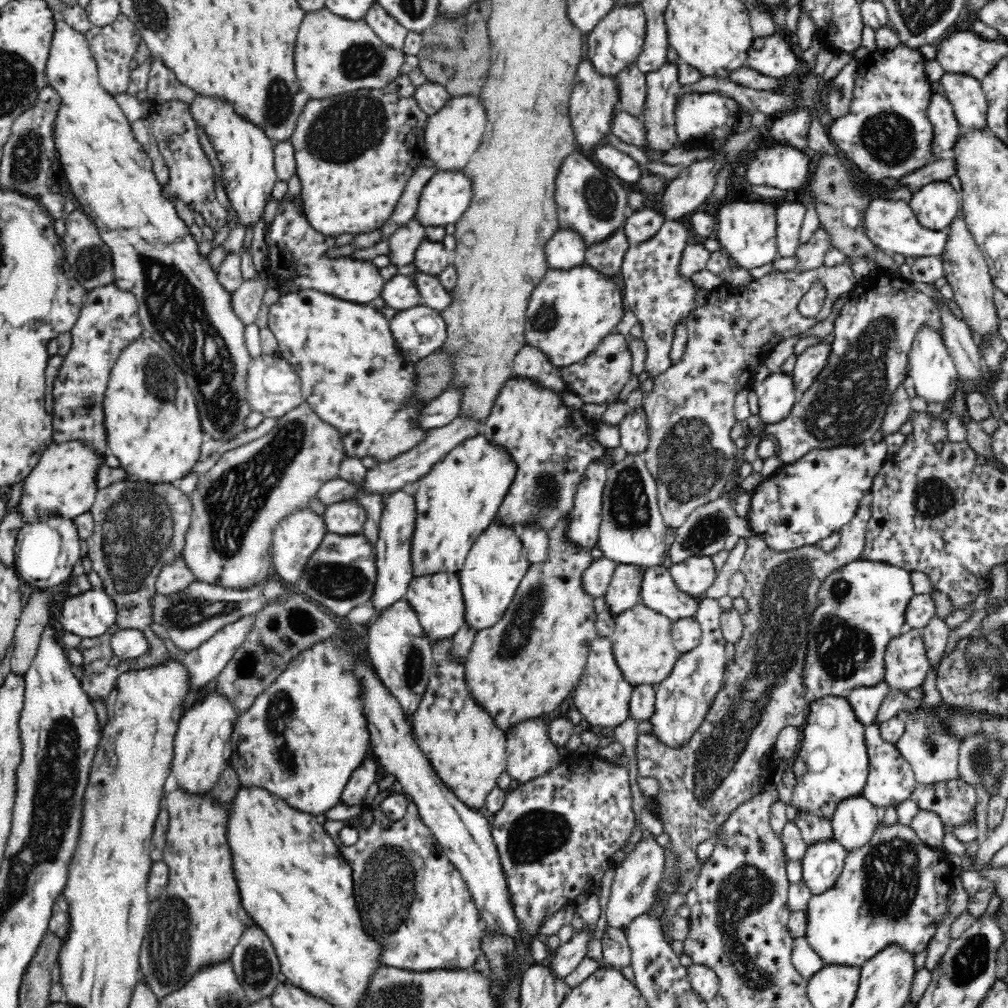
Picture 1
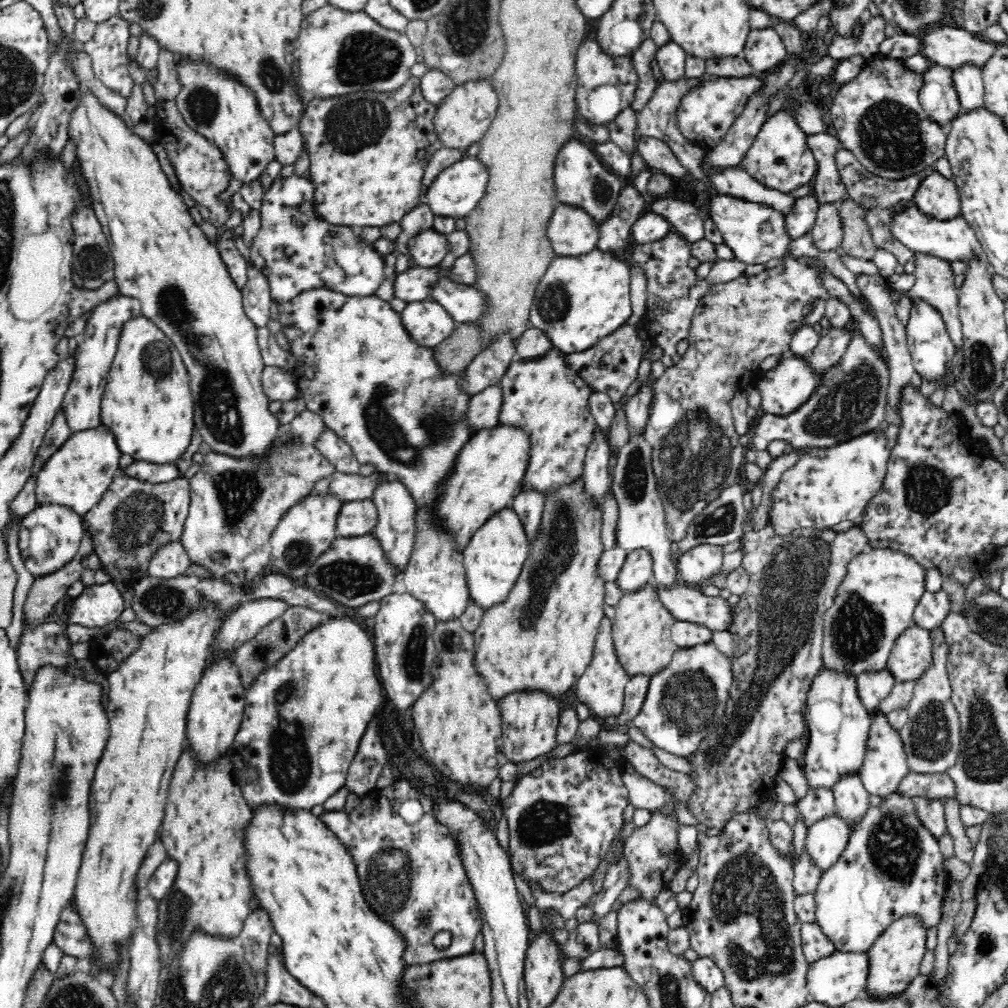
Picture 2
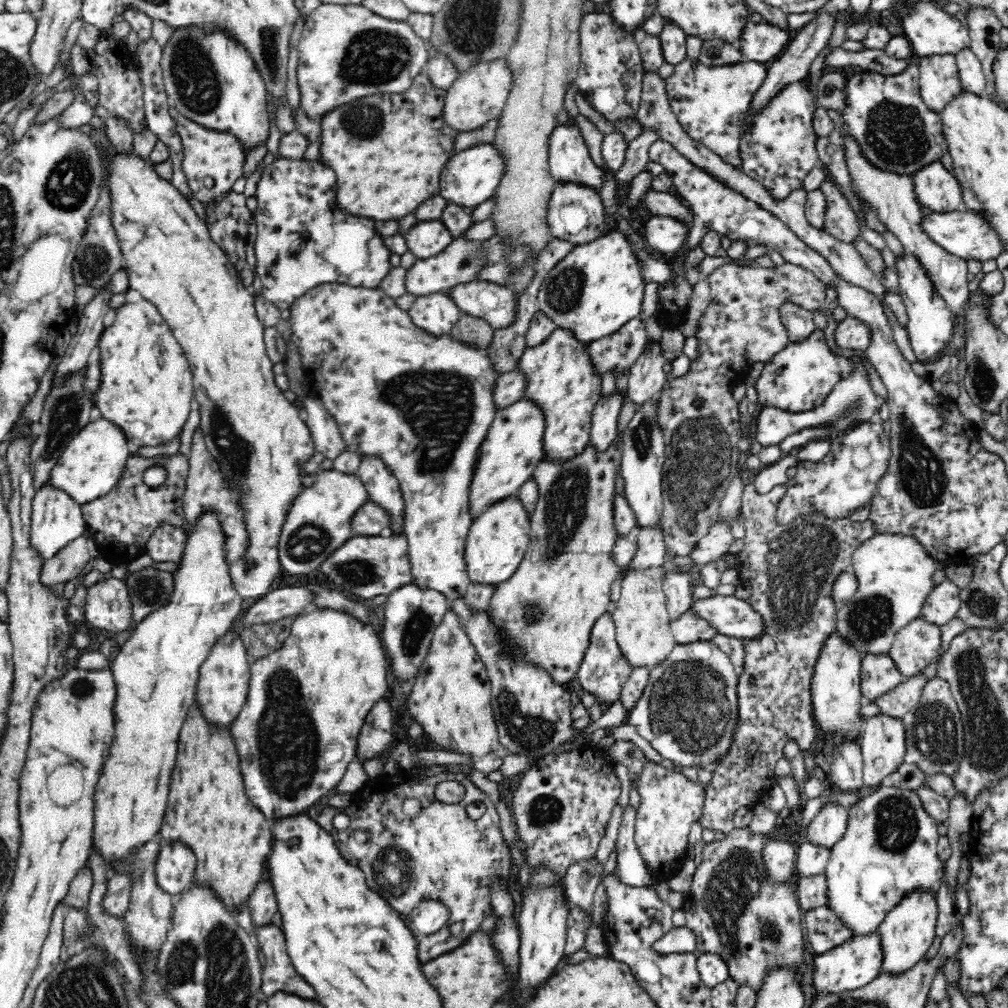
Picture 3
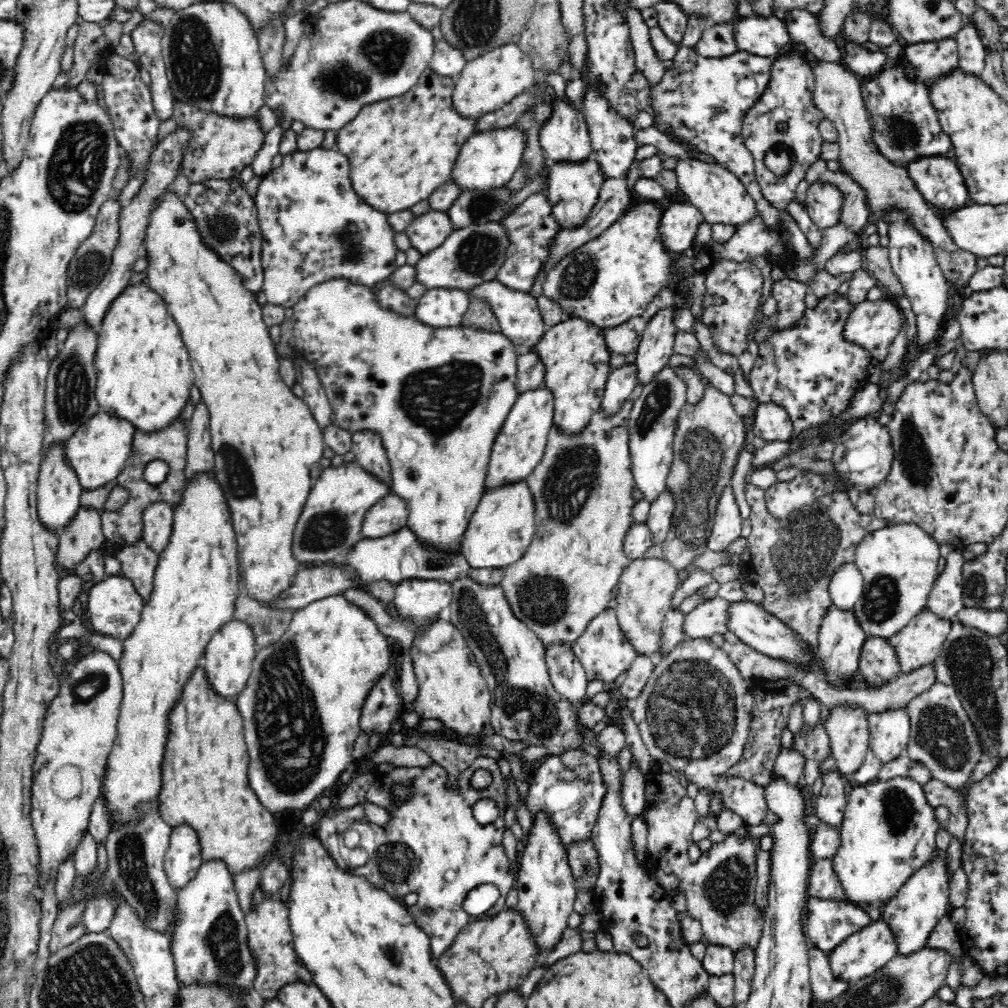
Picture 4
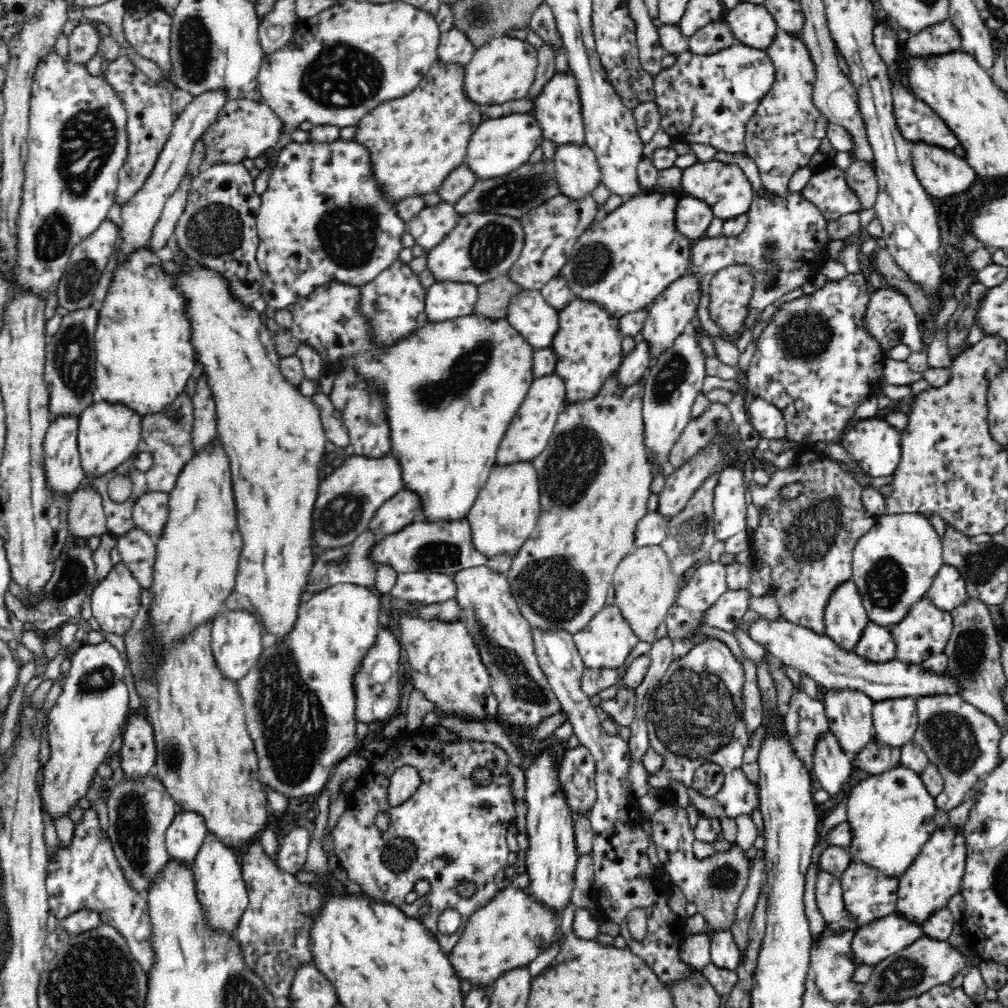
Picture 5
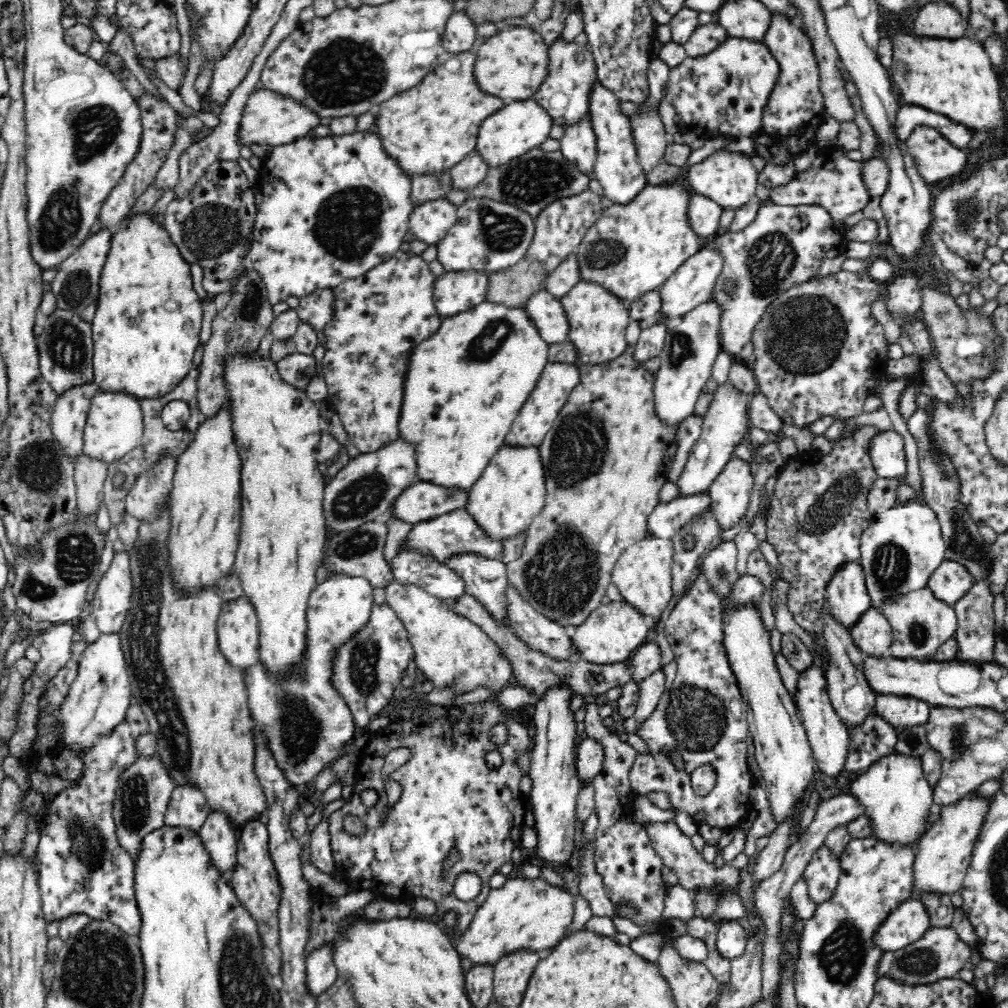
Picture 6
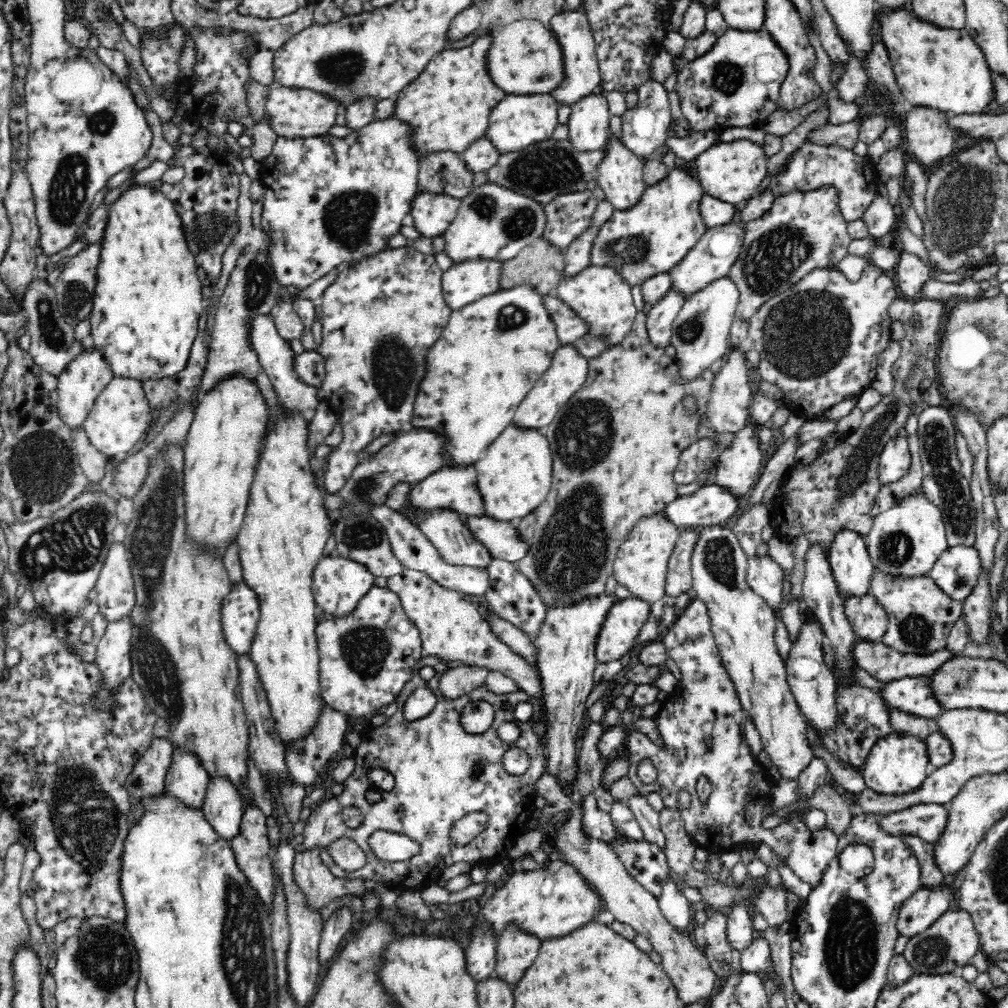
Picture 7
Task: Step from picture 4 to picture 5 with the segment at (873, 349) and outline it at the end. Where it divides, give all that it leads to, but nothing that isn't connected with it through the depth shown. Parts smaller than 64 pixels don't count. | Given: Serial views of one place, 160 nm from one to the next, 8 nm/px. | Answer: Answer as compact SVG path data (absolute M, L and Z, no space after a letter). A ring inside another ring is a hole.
M885 286L874 291L870 301L868 315L866 315L867 323L874 337L884 347L886 354L888 349L896 345L908 345L912 353L926 352L926 344L918 324L920 317L914 311L906 294L892 286Z

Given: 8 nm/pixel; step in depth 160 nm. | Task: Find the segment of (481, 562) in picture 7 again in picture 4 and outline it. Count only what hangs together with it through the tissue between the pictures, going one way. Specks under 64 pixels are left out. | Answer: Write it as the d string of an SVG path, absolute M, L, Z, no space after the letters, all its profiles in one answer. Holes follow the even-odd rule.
M466 573L453 581L451 587L453 600L450 604L450 621L461 630L486 680L491 695L491 728L494 728L495 733L528 745L548 747L548 755L559 755L580 748L584 742L575 726L574 710L566 699L554 691L550 682L545 662L545 645L522 619L514 615L502 585L480 584Z

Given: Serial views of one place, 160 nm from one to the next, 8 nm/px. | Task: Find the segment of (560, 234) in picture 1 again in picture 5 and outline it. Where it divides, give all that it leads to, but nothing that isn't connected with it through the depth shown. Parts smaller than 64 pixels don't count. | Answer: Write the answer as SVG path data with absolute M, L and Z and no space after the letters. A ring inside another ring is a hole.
M586 142L559 144L555 150L554 164L559 188L569 198L582 200L592 195L592 190L602 183L596 155Z

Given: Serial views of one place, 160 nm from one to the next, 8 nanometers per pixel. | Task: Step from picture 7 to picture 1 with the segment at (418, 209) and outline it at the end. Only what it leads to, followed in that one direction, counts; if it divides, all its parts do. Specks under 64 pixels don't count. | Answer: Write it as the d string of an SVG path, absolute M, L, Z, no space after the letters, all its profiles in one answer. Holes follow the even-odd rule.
M425 239L416 248L413 264L416 268L429 275L440 276L446 266L452 262L449 252L443 242L433 242Z

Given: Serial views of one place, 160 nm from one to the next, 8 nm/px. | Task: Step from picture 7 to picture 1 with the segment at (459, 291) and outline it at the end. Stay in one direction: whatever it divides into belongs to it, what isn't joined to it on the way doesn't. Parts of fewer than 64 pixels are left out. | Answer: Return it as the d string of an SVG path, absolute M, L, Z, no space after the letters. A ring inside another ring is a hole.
M423 304L398 311L390 320L390 327L402 353L416 362L444 347L448 336L441 312Z

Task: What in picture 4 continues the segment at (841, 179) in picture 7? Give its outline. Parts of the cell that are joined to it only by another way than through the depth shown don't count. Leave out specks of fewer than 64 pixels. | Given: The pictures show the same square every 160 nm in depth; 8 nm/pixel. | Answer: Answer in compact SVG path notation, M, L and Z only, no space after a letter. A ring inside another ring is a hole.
M826 182L809 184L805 206L810 219L820 231L842 219L846 196L838 186Z

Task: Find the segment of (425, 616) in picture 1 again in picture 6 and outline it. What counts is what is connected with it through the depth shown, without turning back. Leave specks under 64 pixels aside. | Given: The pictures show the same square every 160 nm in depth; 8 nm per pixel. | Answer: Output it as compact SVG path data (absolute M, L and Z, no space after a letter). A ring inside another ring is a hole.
M318 289L300 299L295 309L300 320L312 323L314 329L322 331L331 318L331 289ZM488 301L480 302L478 306L474 306L470 310L463 311L455 316L446 317L436 334L416 346L412 356L410 356L410 370L408 376L406 376L404 404L402 404L402 414L398 428L400 437L417 445L418 480L428 480L446 487L462 487L462 489L470 492L470 487L477 481L479 475L483 473L490 459L506 443L505 436L507 432L513 425L522 405L538 384L545 366L549 363L549 348L550 344L542 339L540 331L534 326L533 320L530 319L529 312L526 311L524 306L508 307L504 303Z

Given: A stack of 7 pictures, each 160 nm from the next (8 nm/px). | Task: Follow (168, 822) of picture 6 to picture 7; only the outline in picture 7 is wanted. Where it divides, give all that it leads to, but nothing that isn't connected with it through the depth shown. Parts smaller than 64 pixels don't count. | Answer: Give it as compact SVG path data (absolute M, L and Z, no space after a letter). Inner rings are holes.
M176 743L173 745L171 763L166 771L165 790L181 798L186 805L201 807L210 775L194 751Z

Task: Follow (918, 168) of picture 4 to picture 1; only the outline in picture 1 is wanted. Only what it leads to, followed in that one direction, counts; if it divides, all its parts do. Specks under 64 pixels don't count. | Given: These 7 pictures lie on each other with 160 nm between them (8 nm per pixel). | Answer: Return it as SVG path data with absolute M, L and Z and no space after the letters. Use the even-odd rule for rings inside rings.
M949 182L927 183L912 196L909 204L918 221L931 230L948 230L960 216L960 198Z

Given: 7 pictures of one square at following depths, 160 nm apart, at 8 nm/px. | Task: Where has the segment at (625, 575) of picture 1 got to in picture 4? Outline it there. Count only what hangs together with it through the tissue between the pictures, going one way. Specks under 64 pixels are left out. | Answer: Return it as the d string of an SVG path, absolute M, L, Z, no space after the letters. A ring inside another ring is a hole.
M668 486L651 502L646 523L654 533L654 544L660 544L665 539L672 524L676 505L676 493Z

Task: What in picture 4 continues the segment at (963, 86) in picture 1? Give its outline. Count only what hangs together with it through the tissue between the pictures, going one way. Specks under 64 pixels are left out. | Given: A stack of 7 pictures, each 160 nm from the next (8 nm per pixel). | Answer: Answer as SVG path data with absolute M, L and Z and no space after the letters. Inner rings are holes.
M971 17L961 18L961 27L956 31L959 66L968 73L981 75L986 66L986 45L982 33Z

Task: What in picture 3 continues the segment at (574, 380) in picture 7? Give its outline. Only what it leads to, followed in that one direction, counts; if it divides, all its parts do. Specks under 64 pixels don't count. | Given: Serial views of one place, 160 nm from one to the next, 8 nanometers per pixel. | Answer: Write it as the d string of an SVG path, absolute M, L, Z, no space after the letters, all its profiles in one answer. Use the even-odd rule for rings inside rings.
M524 397L501 408L490 426L488 436L478 456L470 488L470 513L472 520L487 506L510 495L516 495L519 488L532 478L534 469L540 464L545 453L544 430L546 417L544 409L534 399Z

